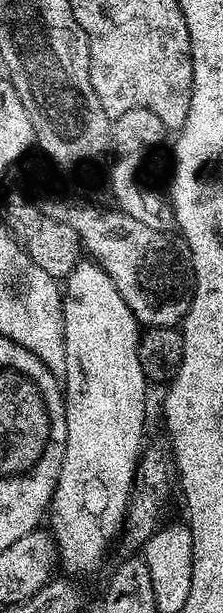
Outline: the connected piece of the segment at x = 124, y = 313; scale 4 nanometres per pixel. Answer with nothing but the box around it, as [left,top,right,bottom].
[47,261,147,577]

